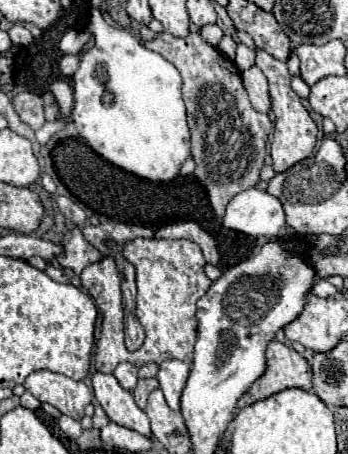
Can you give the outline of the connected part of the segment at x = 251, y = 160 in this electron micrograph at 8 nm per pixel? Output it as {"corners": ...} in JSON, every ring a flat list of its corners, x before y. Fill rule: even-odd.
{"corners":[[163,31,151,43,145,43,145,47,171,61,183,77,183,101,191,129,191,157,195,161,193,177,205,187,209,203,217,219,221,219,227,203,237,193,259,183,267,133,273,123,265,113,251,107,237,65,221,57,219,49,209,45,197,31,187,37,175,37]]}

